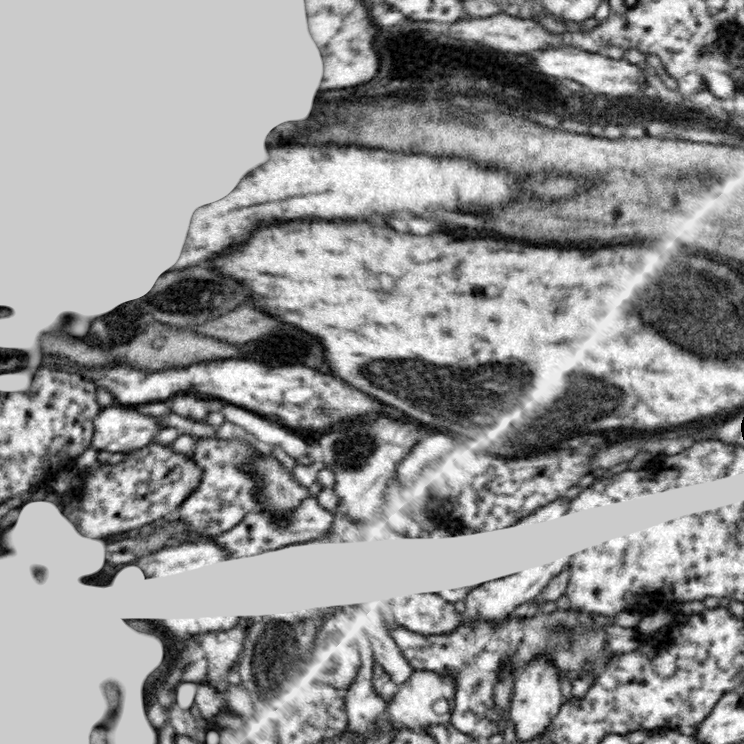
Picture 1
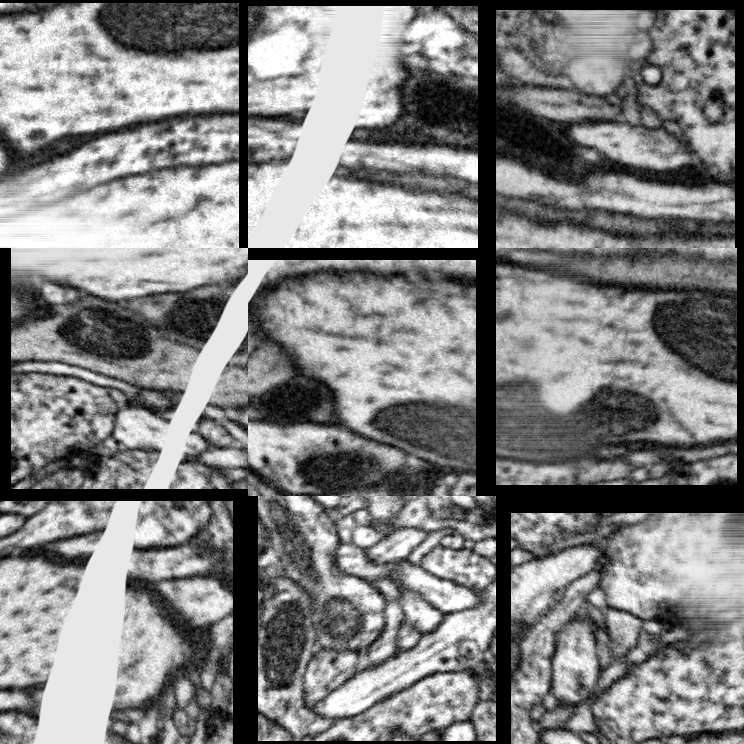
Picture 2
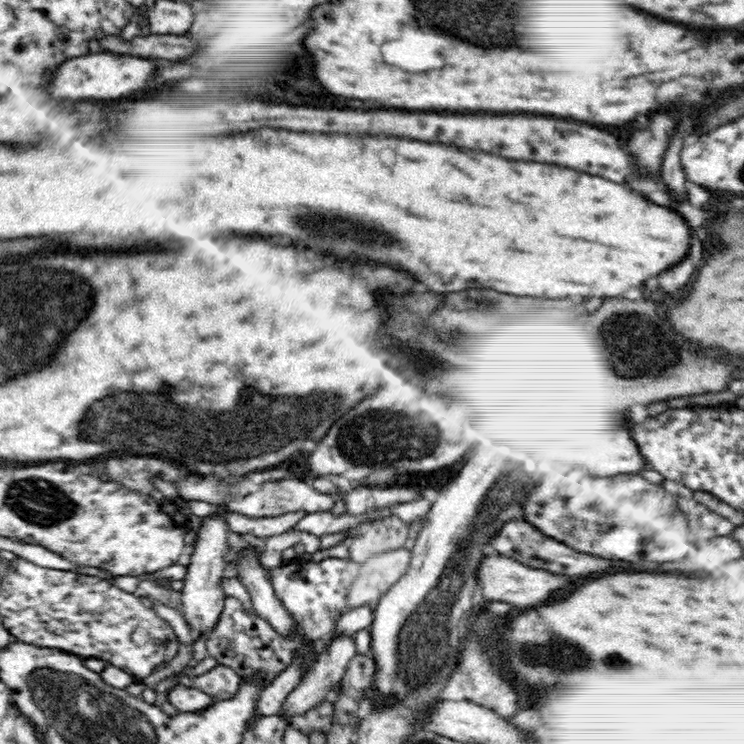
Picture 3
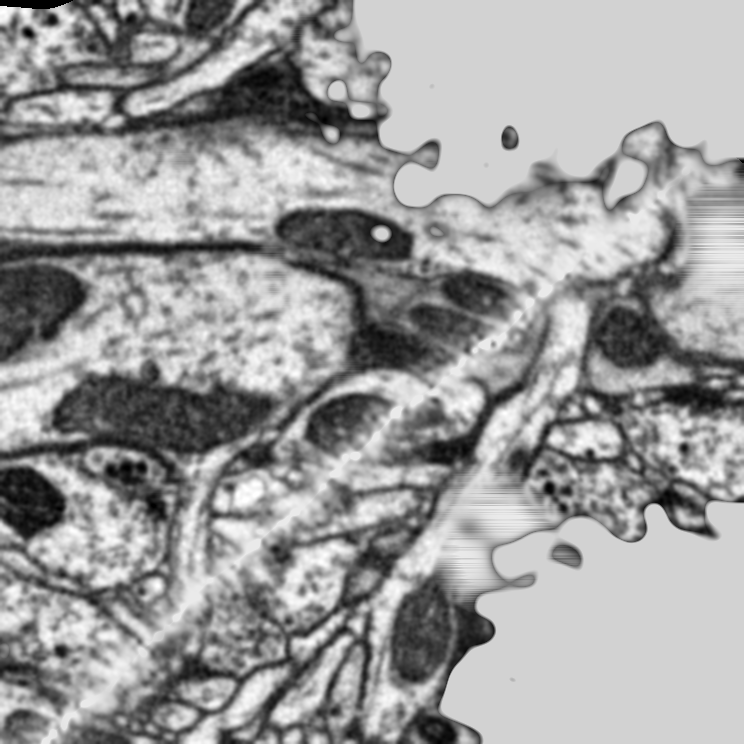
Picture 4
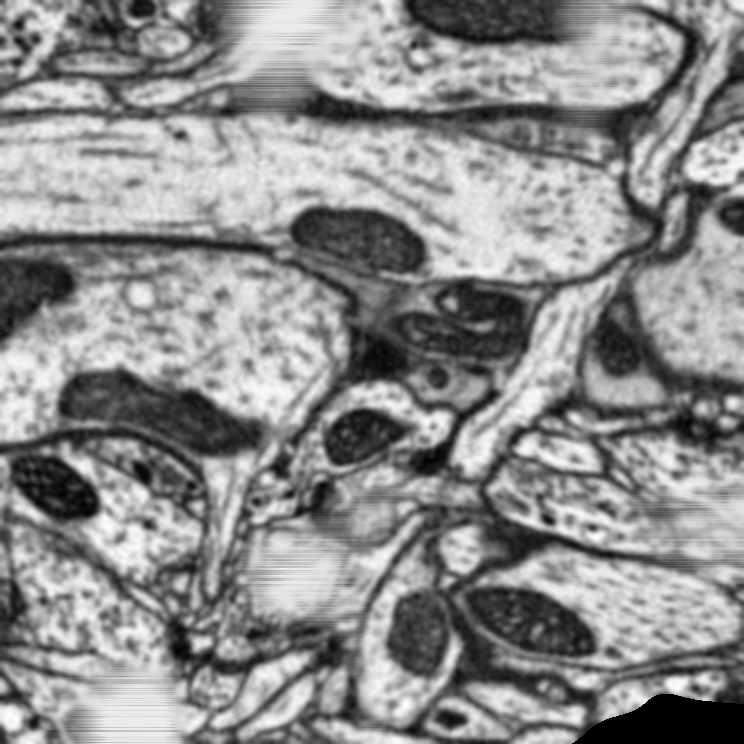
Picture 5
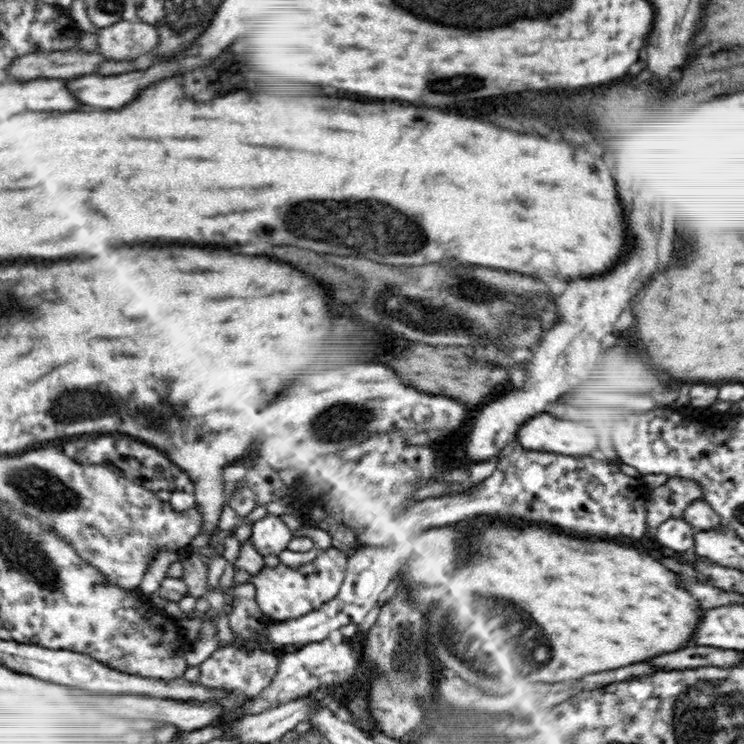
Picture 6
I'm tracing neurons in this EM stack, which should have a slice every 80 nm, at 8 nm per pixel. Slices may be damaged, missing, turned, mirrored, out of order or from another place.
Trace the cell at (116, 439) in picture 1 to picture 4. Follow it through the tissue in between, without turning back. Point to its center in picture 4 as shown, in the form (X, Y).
(596, 439)

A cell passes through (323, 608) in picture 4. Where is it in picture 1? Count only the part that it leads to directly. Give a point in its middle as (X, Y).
(425, 613)

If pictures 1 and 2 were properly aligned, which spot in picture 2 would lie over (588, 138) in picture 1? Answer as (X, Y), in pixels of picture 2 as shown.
(606, 213)

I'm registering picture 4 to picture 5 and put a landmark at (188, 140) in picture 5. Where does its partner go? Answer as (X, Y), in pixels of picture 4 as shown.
(173, 144)

